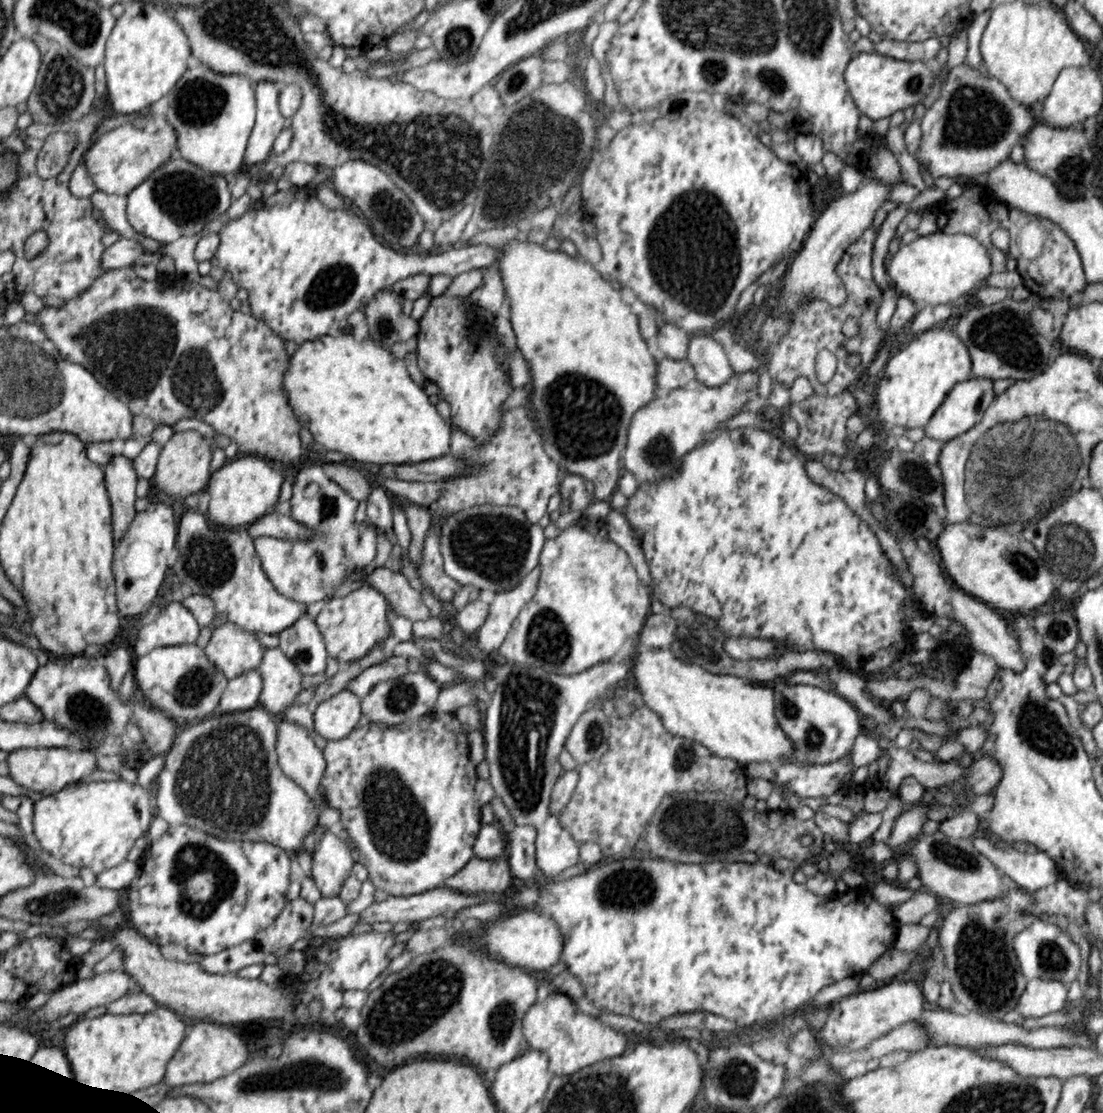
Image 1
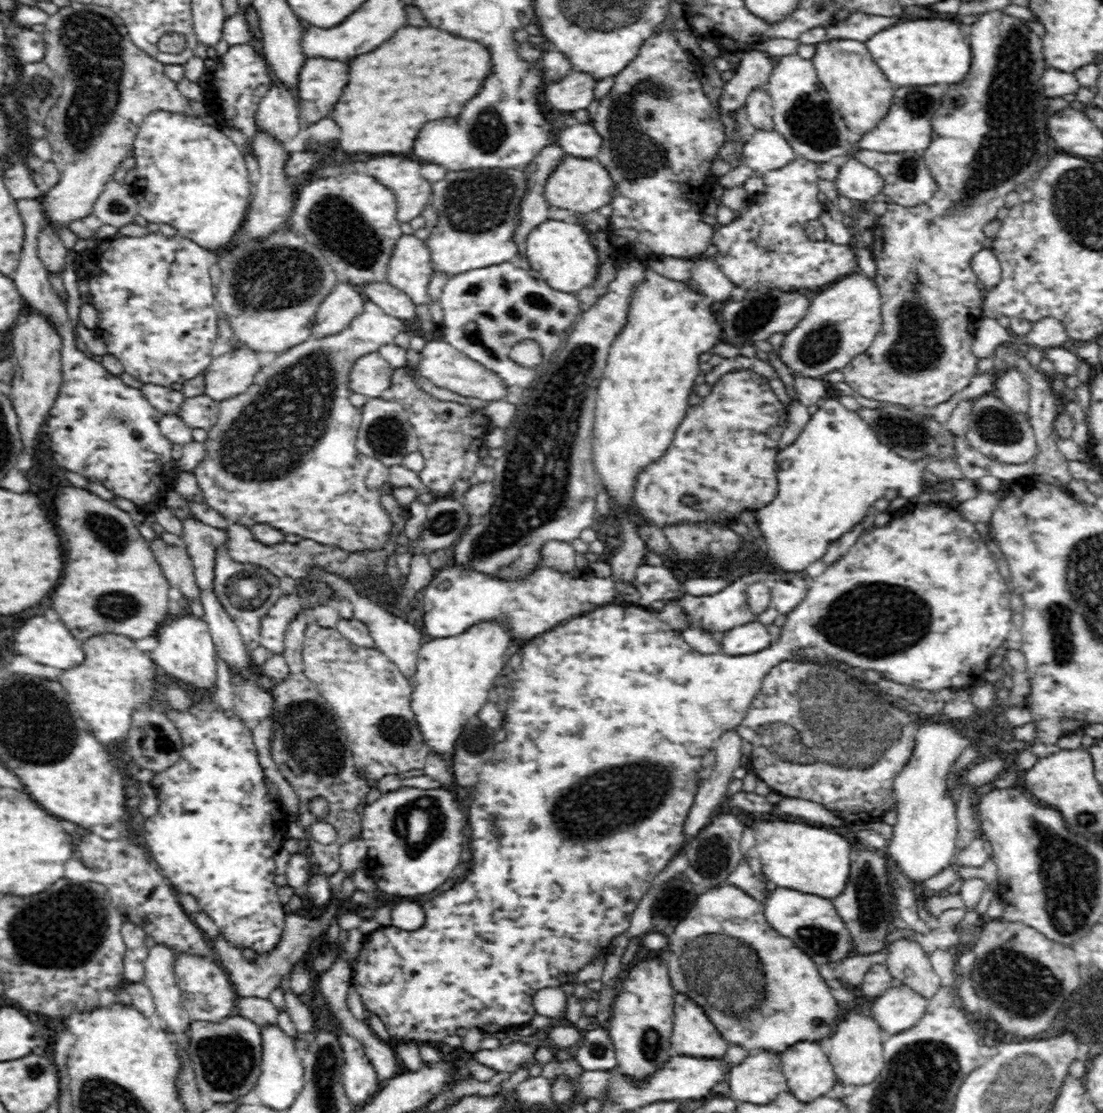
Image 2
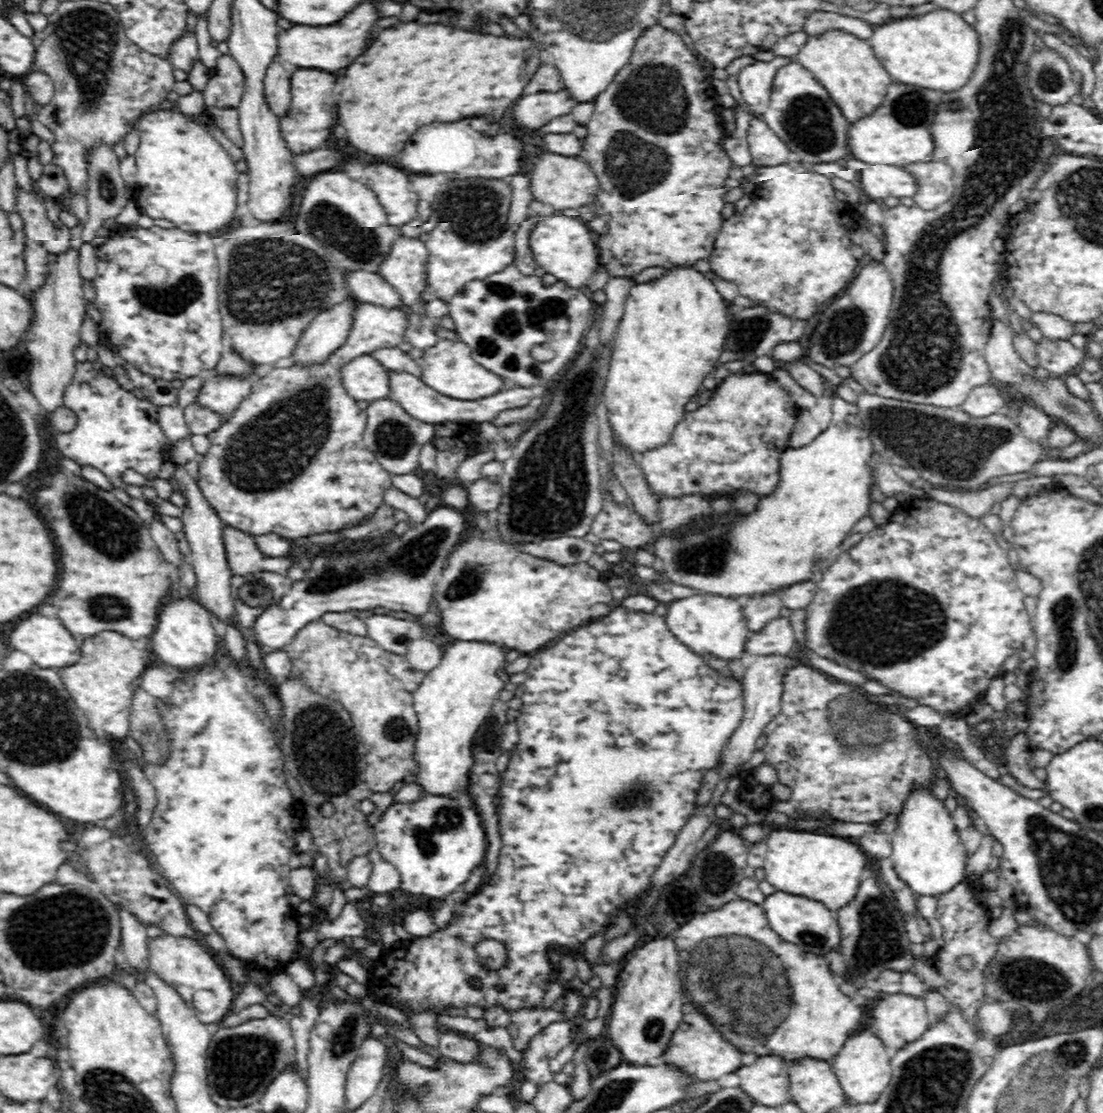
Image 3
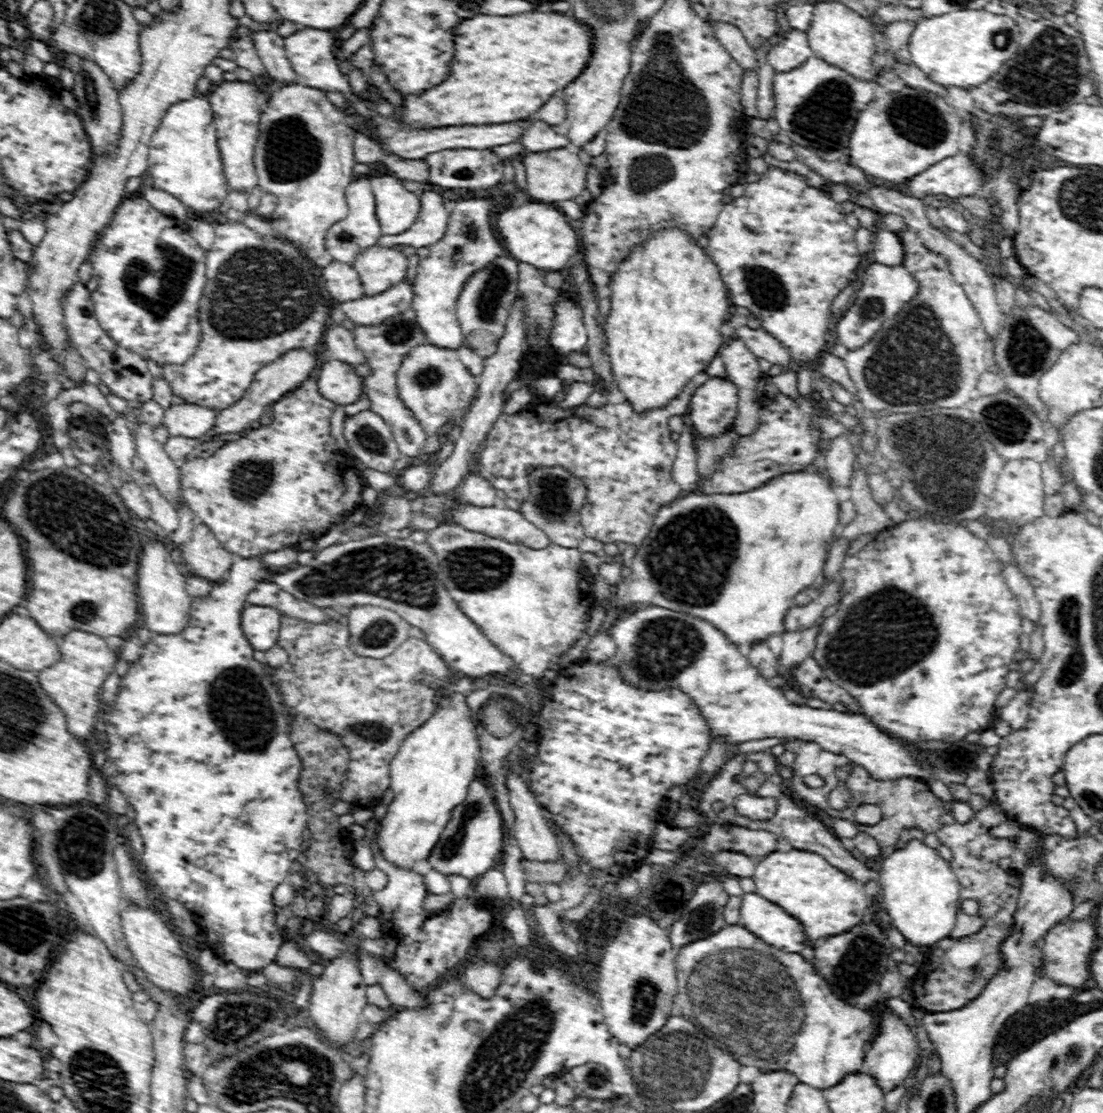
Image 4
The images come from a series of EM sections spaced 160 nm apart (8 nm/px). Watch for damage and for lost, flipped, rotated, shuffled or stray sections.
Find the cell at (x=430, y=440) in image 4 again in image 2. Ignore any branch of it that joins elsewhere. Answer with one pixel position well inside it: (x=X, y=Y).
(x=440, y=363)

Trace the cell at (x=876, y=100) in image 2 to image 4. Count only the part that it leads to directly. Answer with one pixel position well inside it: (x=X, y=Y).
(x=837, y=33)

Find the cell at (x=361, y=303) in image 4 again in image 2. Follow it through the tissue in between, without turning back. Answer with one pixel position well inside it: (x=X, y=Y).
(x=284, y=455)

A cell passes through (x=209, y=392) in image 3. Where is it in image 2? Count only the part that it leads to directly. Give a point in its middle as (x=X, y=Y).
(x=230, y=375)

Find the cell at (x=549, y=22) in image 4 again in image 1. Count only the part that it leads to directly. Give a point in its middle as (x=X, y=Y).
(x=56, y=538)

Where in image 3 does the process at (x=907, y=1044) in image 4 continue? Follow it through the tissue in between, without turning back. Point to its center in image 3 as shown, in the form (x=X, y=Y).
(x=900, y=1020)

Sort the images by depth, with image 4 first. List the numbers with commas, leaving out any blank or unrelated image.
4, 1, 3, 2

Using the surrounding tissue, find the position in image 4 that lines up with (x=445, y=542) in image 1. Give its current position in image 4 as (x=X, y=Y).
(x=542, y=450)

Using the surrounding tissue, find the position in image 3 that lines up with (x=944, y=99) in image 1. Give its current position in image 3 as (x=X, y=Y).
(x=1091, y=838)

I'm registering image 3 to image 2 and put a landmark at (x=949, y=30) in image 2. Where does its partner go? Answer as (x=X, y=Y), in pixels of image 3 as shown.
(x=942, y=31)

